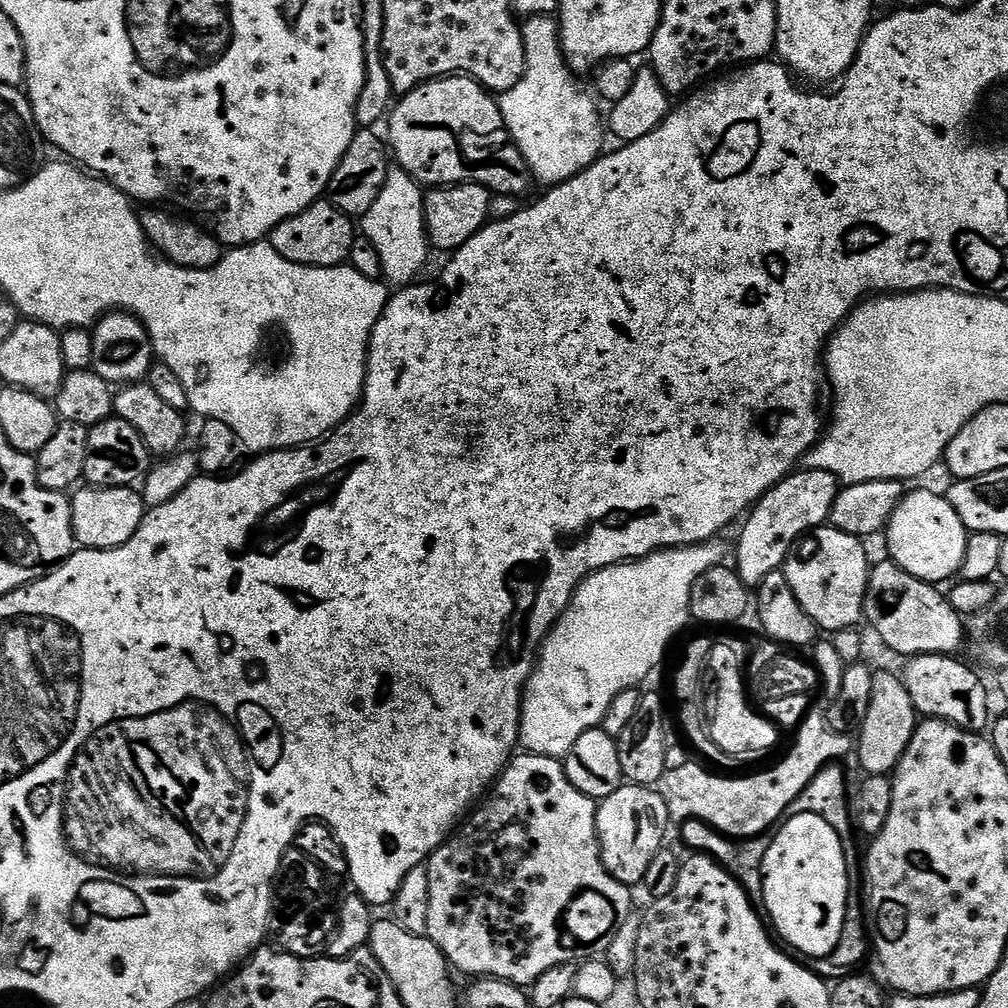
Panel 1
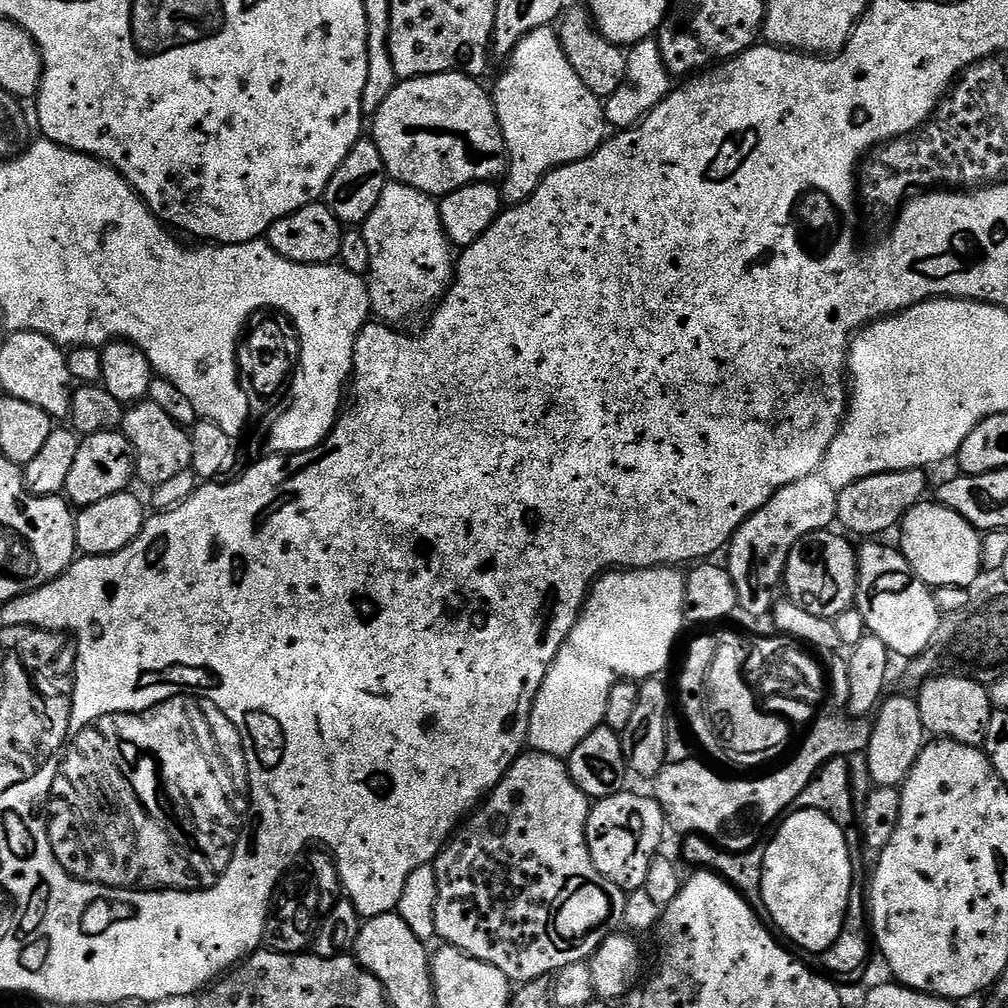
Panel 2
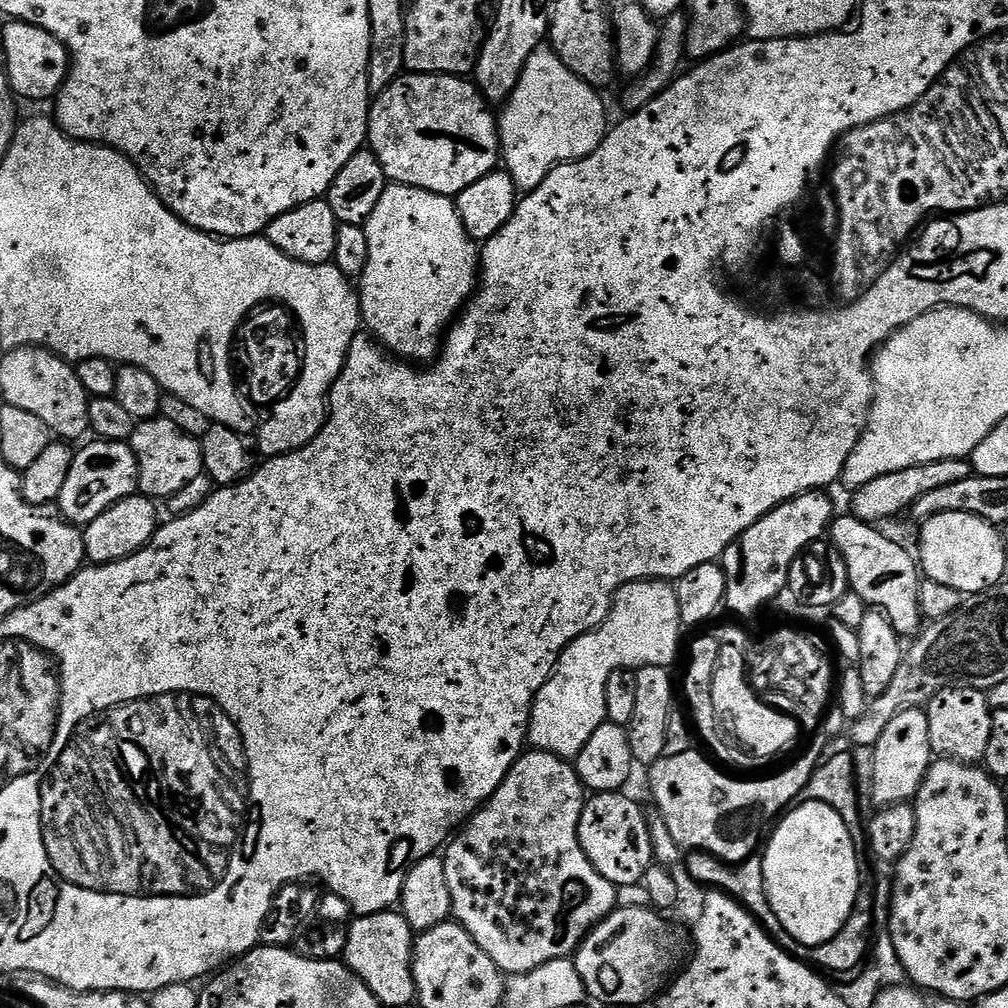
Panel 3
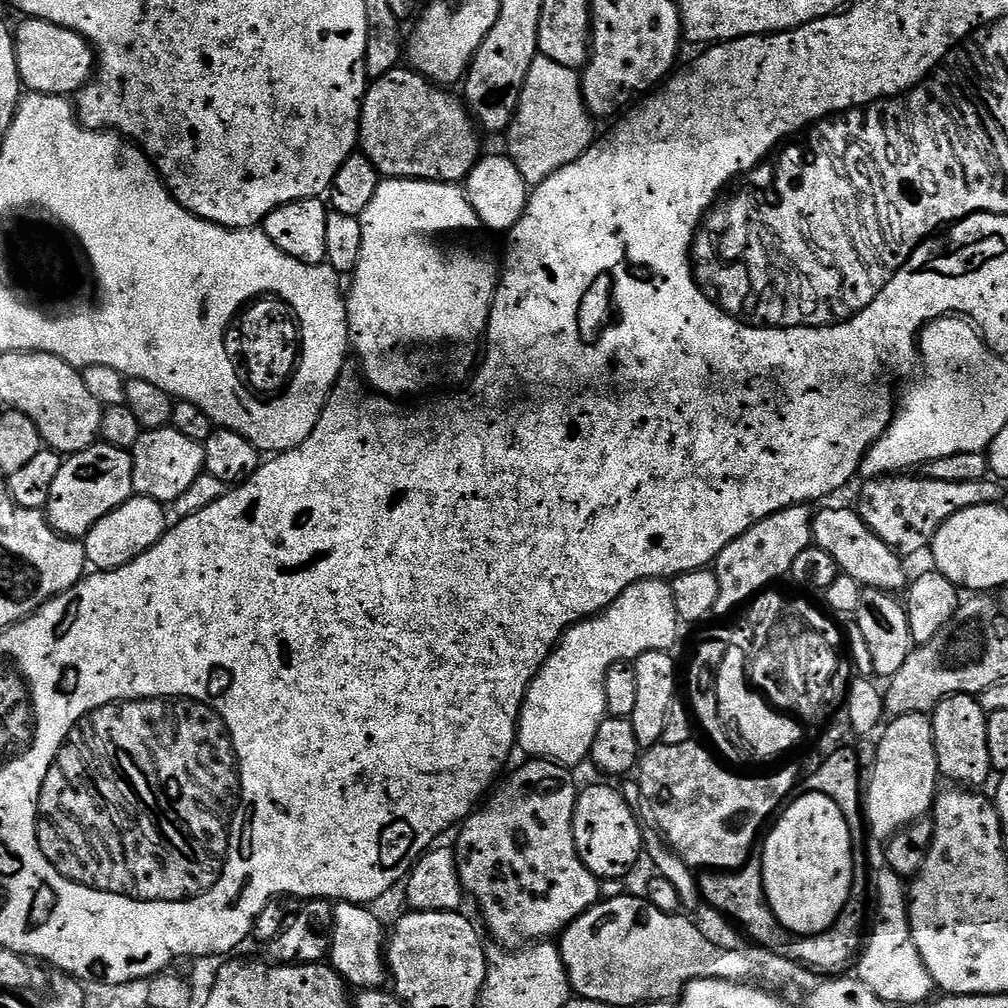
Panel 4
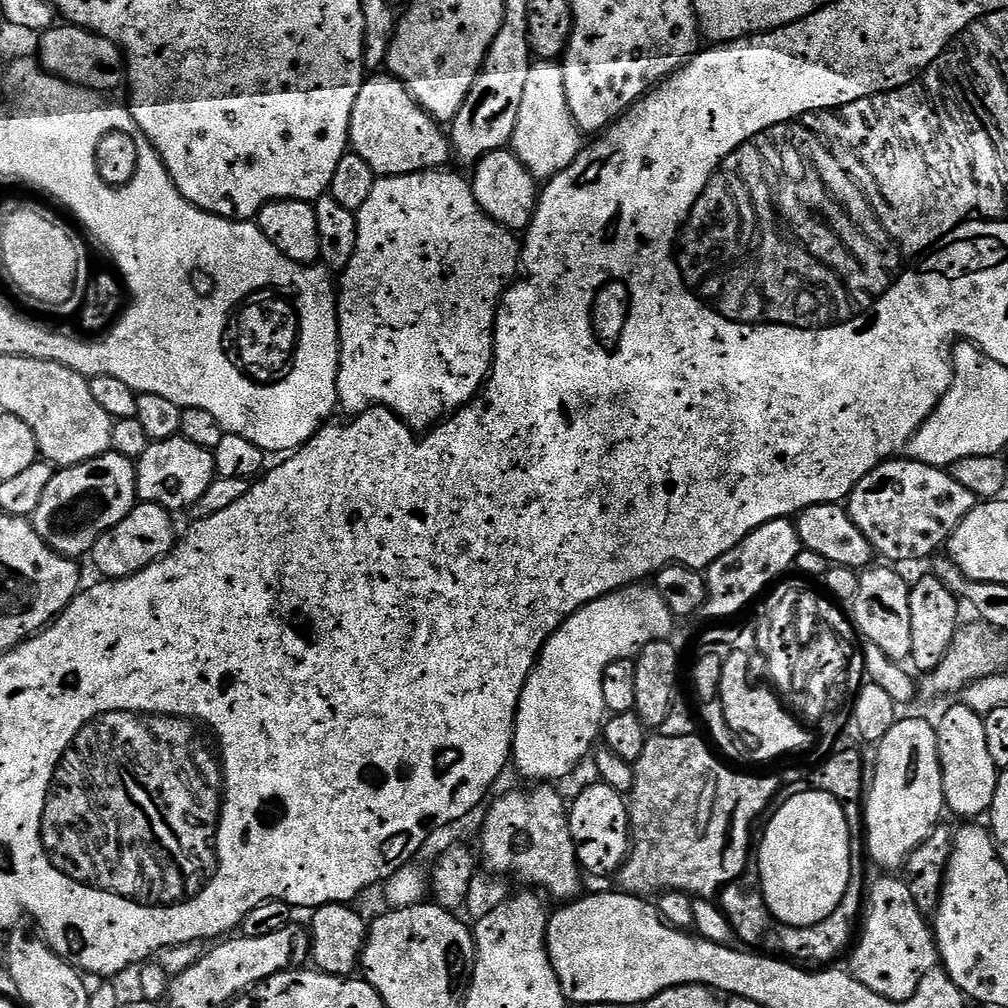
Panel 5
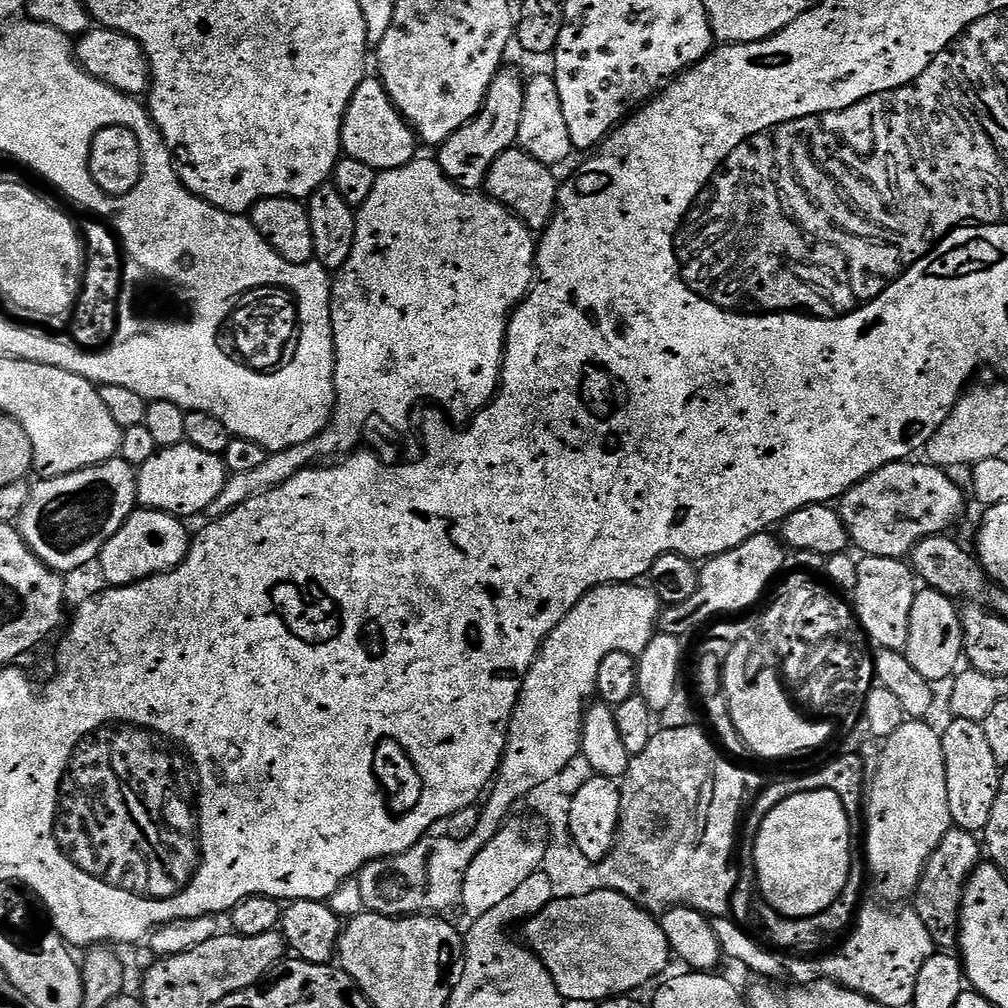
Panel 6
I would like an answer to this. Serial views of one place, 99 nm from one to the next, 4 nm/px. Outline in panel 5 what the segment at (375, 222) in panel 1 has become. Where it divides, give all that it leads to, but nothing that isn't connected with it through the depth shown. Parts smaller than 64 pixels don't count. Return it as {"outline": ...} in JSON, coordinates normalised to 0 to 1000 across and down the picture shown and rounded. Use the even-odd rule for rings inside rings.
{"outline":[[[444,170],[412,171],[374,178],[371,188],[367,188],[367,196],[363,196],[363,204],[359,204],[353,211],[355,244],[351,248],[351,256],[347,256],[347,264],[336,275],[333,295],[333,314],[337,324],[337,366],[333,391],[336,404],[342,405],[346,414],[352,415],[358,409],[376,403],[385,405],[410,427],[425,427],[471,397],[488,367],[488,344],[492,342],[492,312],[496,309],[500,291],[513,277],[512,269],[517,269],[518,242],[504,227],[490,220],[490,216],[486,216],[478,208],[478,204],[474,204],[467,182],[461,176],[459,179],[454,172]]]}

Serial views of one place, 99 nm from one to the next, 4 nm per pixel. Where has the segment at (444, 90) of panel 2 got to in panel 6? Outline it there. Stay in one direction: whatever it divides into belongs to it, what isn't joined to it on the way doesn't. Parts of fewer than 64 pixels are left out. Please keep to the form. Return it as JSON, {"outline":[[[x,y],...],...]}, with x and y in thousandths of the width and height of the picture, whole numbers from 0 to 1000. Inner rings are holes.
{"outline":[[[362,77],[355,89],[351,89],[351,97],[347,97],[347,105],[341,114],[341,124],[337,130],[340,154],[355,161],[363,161],[363,165],[378,172],[398,167],[414,158],[413,143],[415,144],[413,132],[385,96],[380,83],[376,78]]]}

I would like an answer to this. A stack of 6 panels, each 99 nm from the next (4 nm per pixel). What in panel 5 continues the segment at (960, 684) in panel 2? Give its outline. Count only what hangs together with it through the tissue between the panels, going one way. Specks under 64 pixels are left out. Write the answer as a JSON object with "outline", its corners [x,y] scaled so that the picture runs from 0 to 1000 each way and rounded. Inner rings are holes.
{"outline":[[[948,696],[945,702],[940,702],[933,710],[933,715],[928,715],[929,735],[931,736],[931,752],[935,764],[935,784],[937,796],[941,807],[953,810],[953,814],[964,815],[972,809],[983,807],[986,796],[986,784],[990,784],[992,766],[986,760],[986,752],[982,752],[982,743],[978,741],[978,720],[976,711],[966,708],[955,696]]]}

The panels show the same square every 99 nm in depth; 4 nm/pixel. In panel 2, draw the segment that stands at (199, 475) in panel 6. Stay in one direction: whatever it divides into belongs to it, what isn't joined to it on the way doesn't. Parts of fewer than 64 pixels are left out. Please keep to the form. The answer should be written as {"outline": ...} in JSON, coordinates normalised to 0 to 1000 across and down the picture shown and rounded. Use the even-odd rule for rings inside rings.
{"outline":[[[151,397],[136,399],[124,408],[121,428],[135,453],[135,472],[148,482],[169,478],[169,474],[177,474],[177,470],[189,465],[190,434],[188,426],[173,419],[173,415],[169,415],[161,403],[153,403]]]}

